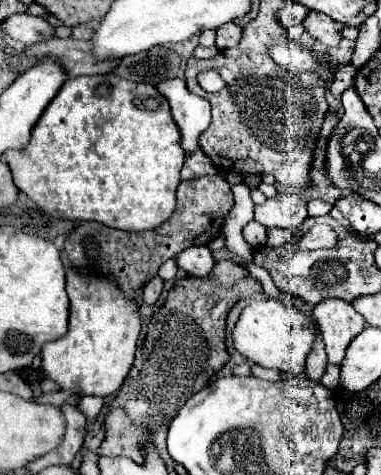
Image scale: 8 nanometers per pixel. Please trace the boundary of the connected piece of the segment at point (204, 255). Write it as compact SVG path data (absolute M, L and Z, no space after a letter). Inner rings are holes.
M193 246L193 248L187 248L181 254L177 254L177 264L189 276L203 278L211 272L211 268L215 266L215 260L213 260L211 250L207 246Z

